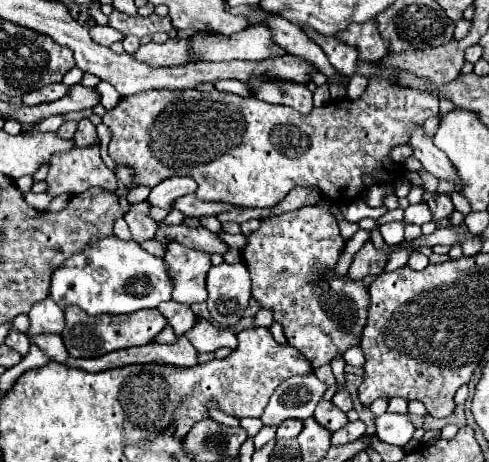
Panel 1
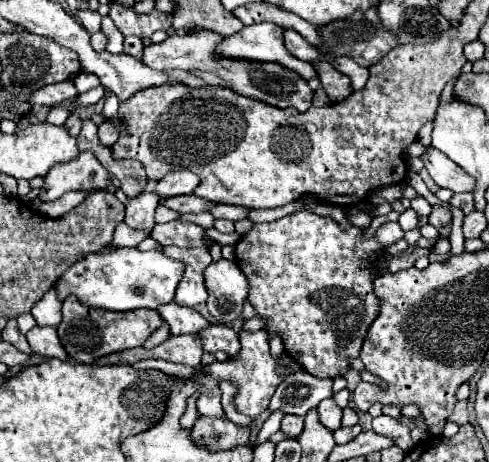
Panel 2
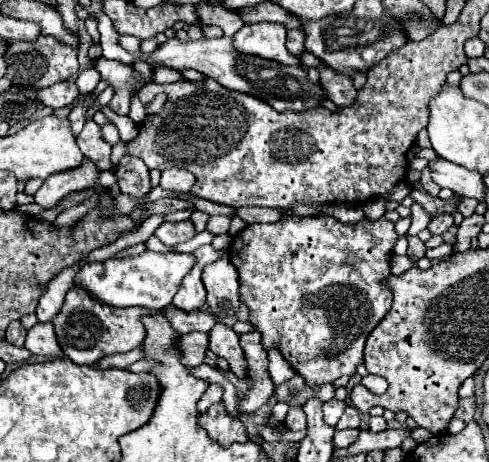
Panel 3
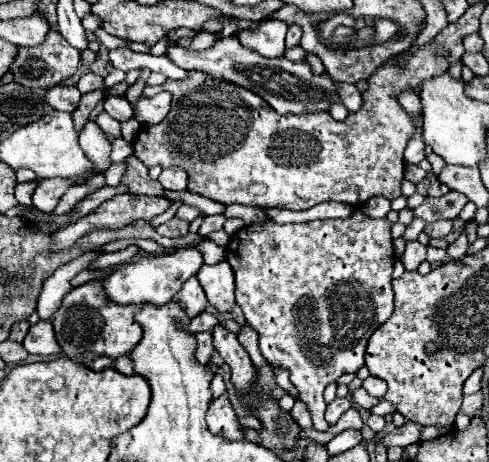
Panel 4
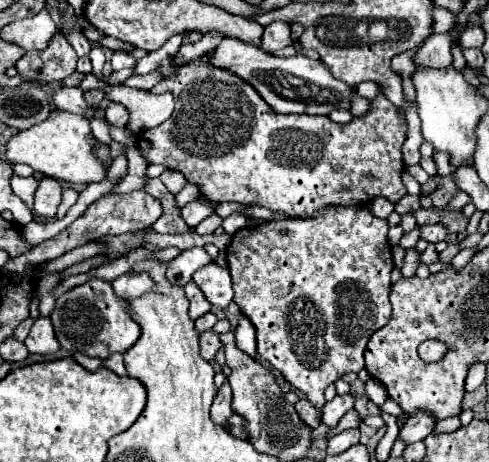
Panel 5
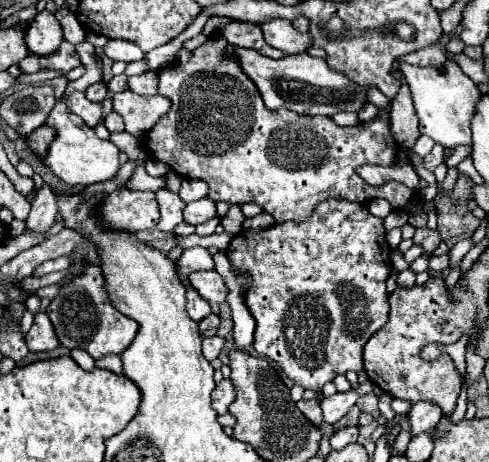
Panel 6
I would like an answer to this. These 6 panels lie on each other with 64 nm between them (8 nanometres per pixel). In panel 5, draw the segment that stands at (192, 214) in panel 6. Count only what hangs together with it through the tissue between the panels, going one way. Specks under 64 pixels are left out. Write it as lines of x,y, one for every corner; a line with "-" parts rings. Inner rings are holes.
190,202
184,208
180,208
180,214
188,226
198,226
204,218
208,218
214,210
204,202

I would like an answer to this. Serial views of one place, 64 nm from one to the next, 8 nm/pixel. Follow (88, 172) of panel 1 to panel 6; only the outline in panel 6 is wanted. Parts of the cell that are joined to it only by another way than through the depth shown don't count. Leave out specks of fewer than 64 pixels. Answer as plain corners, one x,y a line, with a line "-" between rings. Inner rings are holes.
44,184
36,192
30,216
26,220
26,228
36,230
36,232
46,232
54,224
56,214
58,214
56,200
58,200
58,192
50,184

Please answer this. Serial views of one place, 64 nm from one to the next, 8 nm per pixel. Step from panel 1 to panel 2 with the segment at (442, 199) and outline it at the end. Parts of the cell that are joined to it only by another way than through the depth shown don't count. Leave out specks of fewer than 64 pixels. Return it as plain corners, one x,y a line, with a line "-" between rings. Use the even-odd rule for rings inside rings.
434,204
434,206
432,206
432,212
430,212
430,216
428,216
428,222
430,222
432,226
440,228
440,226
448,224
450,220
452,220
450,206
446,206
446,204

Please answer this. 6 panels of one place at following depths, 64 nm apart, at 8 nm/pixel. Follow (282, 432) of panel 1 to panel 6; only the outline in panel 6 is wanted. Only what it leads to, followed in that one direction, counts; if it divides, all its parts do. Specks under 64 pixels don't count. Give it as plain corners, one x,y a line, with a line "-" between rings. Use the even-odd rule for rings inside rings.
300,400
296,402
298,410
314,424
320,426
322,424
322,410
320,410
320,400

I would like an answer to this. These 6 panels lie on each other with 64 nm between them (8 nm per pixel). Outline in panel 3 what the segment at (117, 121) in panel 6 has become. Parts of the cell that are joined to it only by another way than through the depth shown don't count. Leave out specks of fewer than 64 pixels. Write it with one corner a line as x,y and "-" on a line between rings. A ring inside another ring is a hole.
104,56
90,60
90,64
100,72
102,80
108,82
108,86
114,88
114,98
108,106
116,110
118,114
128,114
132,92
138,86
146,86
154,82
154,74
150,74
146,80
142,78
142,72
138,72
132,64
124,64
120,60
108,60

